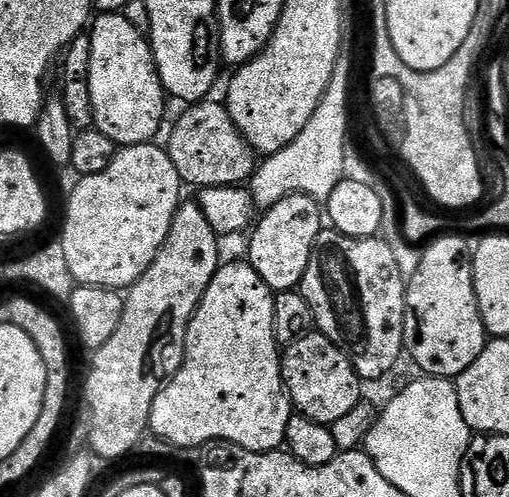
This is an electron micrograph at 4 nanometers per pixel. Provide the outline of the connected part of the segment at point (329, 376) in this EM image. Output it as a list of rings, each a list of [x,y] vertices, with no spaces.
[[[306,333],[304,337],[298,337],[292,345],[286,346],[281,353],[281,364],[283,386],[287,388],[287,395],[291,398],[296,414],[330,427],[359,405],[361,378],[358,371],[351,366],[347,355],[322,333]]]

